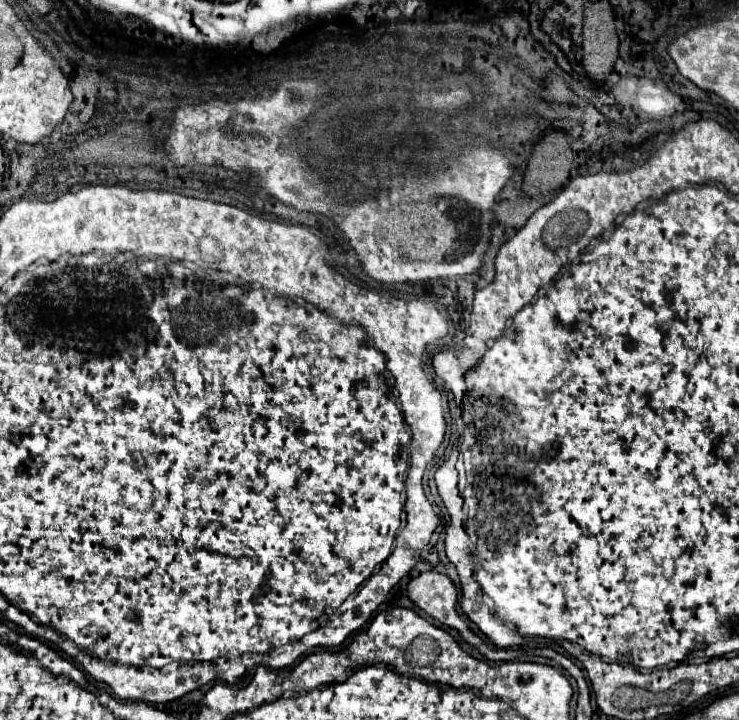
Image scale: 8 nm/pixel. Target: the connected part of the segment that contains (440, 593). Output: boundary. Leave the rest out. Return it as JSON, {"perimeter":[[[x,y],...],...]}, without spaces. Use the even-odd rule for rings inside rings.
{"perimeter":[[[436,571],[420,573],[408,583],[406,591],[418,609],[422,609],[428,617],[440,621],[444,627],[456,629],[462,635],[462,639],[480,653],[480,637],[474,635],[458,615],[458,591],[446,575],[440,575]]]}

